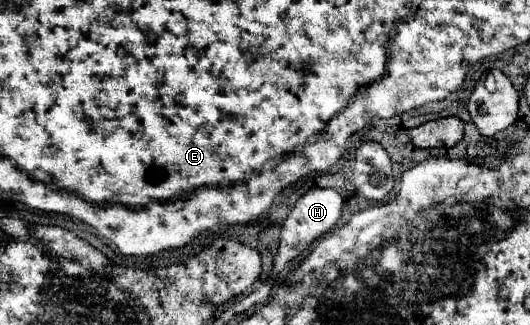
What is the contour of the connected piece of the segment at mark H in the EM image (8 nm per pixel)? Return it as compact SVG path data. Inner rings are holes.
M313 187L305 195L301 195L297 199L295 207L291 209L289 217L283 223L279 253L275 255L275 269L281 271L289 261L297 259L303 251L307 251L315 239L331 233L339 225L341 215L343 215L343 199L341 199L341 195L335 189Z

